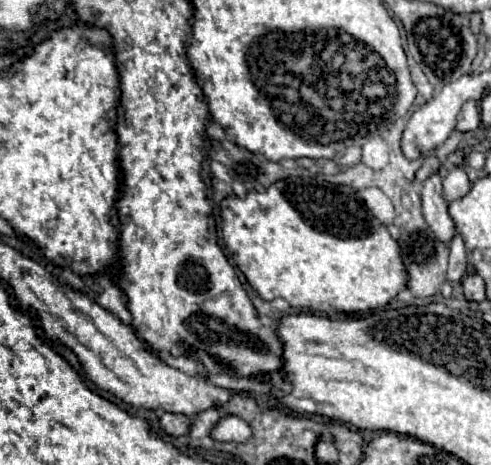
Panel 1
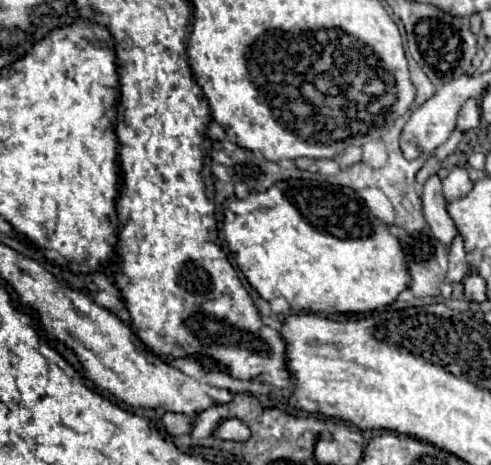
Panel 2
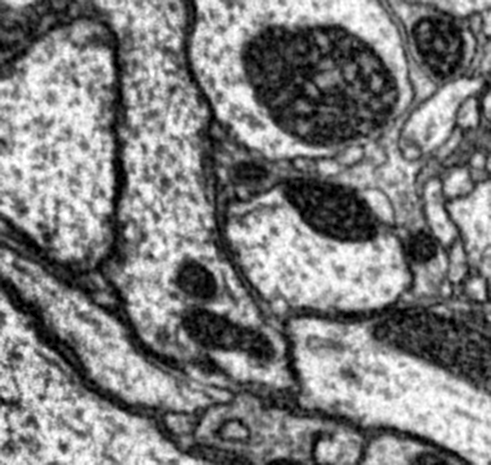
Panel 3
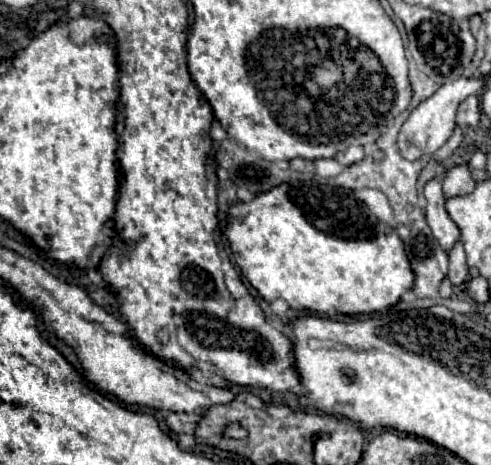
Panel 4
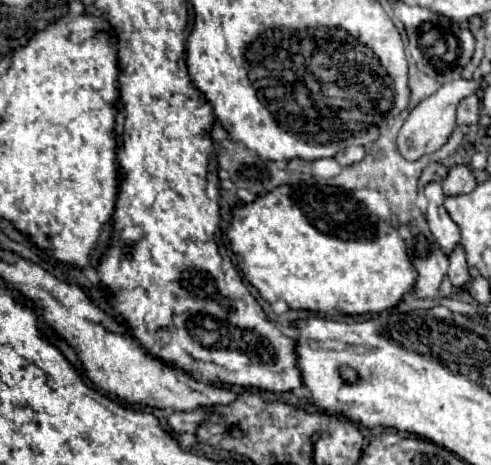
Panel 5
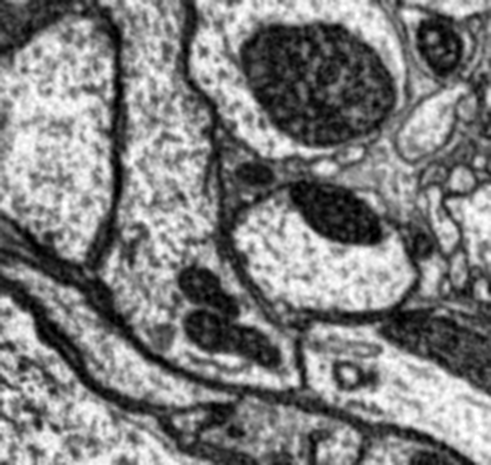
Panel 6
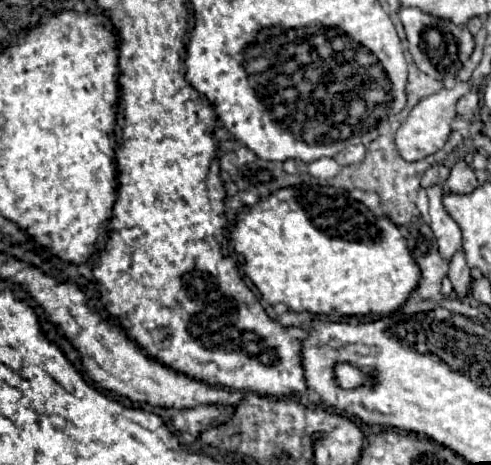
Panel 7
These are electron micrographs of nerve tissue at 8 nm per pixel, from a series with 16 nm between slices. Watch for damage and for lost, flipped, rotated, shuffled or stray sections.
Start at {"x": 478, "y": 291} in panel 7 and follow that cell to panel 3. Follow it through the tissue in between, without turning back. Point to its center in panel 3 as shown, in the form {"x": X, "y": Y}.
{"x": 476, "y": 287}

